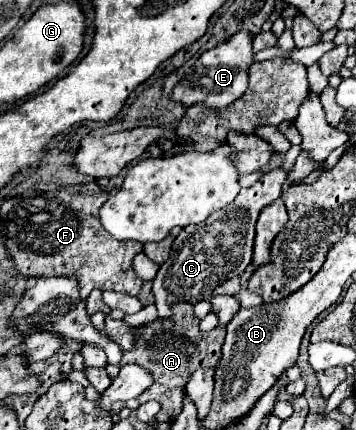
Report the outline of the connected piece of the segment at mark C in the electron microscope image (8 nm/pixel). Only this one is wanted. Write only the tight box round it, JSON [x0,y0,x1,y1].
[152,169,288,319]

